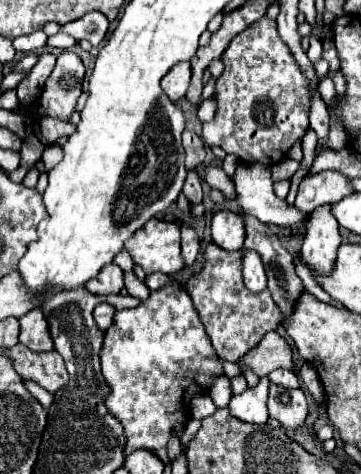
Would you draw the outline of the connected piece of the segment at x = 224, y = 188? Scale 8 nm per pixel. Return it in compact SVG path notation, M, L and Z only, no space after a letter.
M208 167L206 173L204 173L204 179L206 179L206 183L212 189L220 189L226 195L226 199L234 199L236 197L234 185L232 185L230 177L224 173L224 169L220 169L220 167Z

